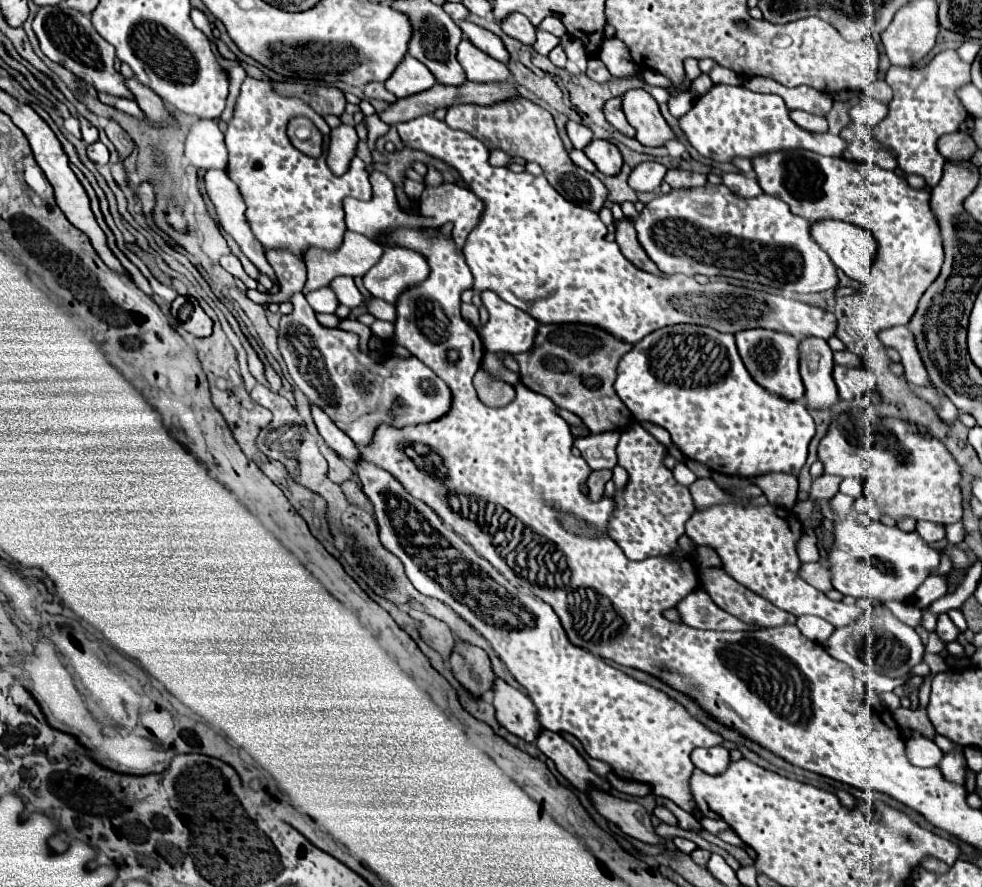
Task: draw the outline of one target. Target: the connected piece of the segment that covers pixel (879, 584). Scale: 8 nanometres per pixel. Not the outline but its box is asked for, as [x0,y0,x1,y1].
[827,519,939,603]

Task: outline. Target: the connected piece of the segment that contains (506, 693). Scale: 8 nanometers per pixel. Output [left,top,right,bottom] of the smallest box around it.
[493,679,543,743]

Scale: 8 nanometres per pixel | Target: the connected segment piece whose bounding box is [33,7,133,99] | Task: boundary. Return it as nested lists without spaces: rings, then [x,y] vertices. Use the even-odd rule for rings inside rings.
[[[39,7],[35,19],[33,19],[33,31],[39,39],[41,51],[53,61],[69,69],[75,77],[83,79],[85,83],[93,85],[97,91],[105,91],[119,97],[133,99],[131,91],[125,87],[125,79],[121,73],[115,71],[115,49],[99,37],[95,31],[91,19],[75,9],[59,9],[59,7]]]

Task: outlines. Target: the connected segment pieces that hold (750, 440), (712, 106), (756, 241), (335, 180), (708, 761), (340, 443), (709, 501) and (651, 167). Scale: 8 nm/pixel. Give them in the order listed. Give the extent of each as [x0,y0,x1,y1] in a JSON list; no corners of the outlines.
[[615,325,815,477],[679,85,847,161],[635,183,837,293],[225,77,371,255],[691,747,729,775],[311,405,359,461],[689,477,729,509],[629,161,667,191]]

